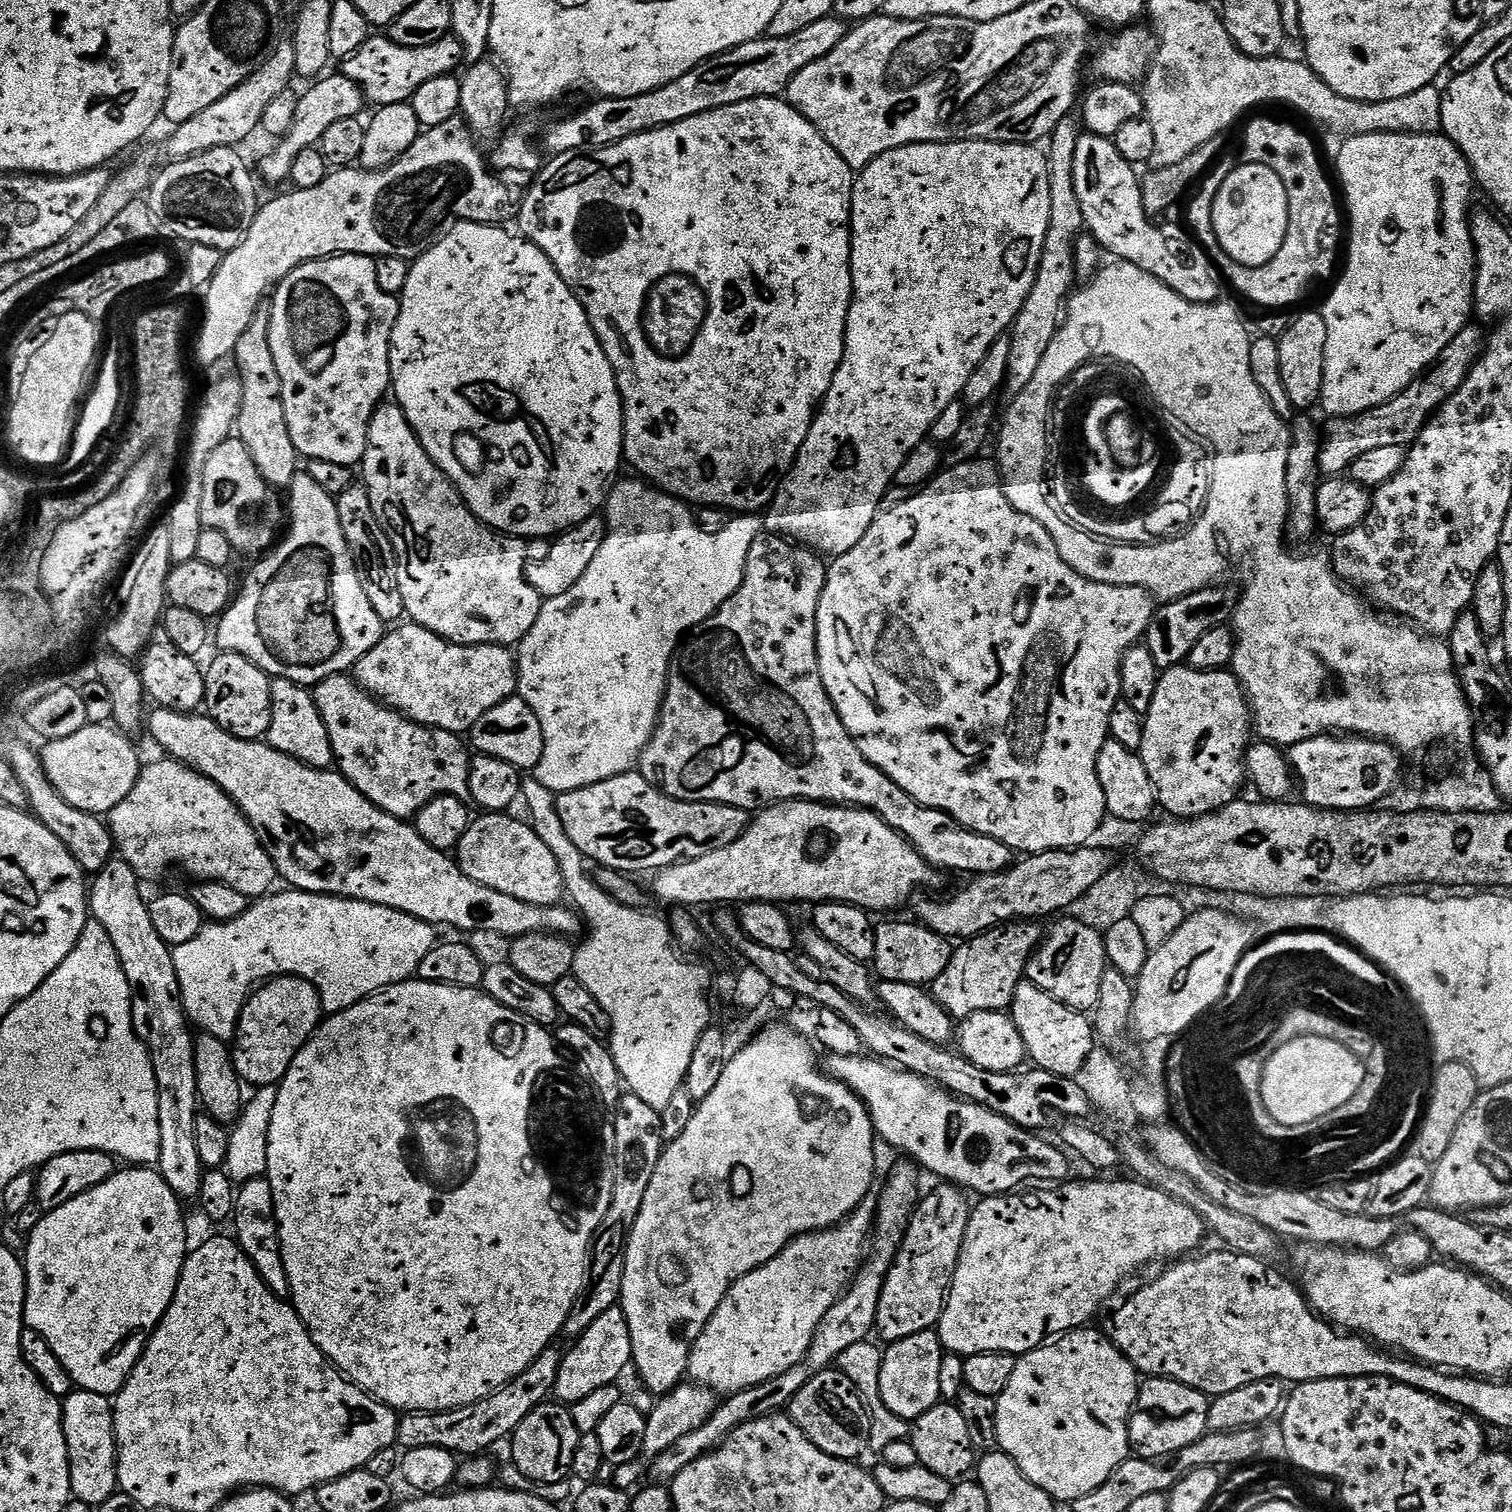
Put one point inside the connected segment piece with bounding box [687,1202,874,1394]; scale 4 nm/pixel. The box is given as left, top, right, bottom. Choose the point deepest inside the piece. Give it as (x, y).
(765, 1325)

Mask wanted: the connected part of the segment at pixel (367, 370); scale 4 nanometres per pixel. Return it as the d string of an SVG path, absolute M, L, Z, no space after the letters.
M328 256L325 260L311 260L298 266L285 280L276 285L270 296L268 313L268 333L270 334L270 354L274 354L274 366L278 366L278 378L282 382L282 406L286 410L286 426L290 430L290 438L294 442L297 453L308 460L322 462L338 462L356 466L363 461L368 449L368 427L370 418L389 395L392 386L390 370L390 338L394 330L394 322L398 318L400 302L397 297L386 294L382 286L378 286L376 261L371 256Z

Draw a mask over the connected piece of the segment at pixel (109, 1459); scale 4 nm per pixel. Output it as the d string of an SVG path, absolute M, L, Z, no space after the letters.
M73 1390L69 1396L63 1397L62 1407L72 1495L84 1504L105 1504L118 1492L113 1401L102 1394Z

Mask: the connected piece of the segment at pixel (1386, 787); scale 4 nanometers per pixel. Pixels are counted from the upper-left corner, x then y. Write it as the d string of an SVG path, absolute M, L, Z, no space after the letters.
M1329 734L1327 736L1315 736L1314 738L1306 738L1306 742L1298 742L1291 745L1287 749L1286 755L1288 757L1288 765L1292 767L1292 774L1295 783L1298 785L1299 799L1305 804L1309 804L1311 808L1324 808L1327 812L1359 812L1361 810L1371 809L1379 802L1383 796L1388 796L1396 788L1402 780L1402 771L1400 772L1400 760L1402 760L1401 753L1397 752L1390 744L1384 743L1383 740L1373 740L1367 736L1358 736L1355 734Z

